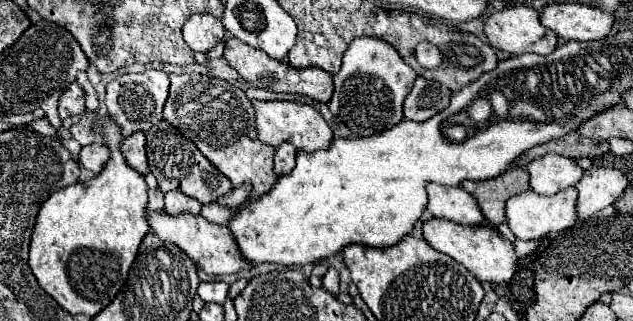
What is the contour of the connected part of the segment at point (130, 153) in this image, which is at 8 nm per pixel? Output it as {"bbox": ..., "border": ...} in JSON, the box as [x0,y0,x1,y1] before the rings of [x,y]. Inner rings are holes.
{"bbox":[122,131,148,175],"border":[[[136,131],[130,137],[124,139],[122,143],[122,153],[128,159],[128,165],[134,167],[138,173],[146,175],[148,173],[148,159],[146,159],[146,143],[144,143],[144,133]]]}

